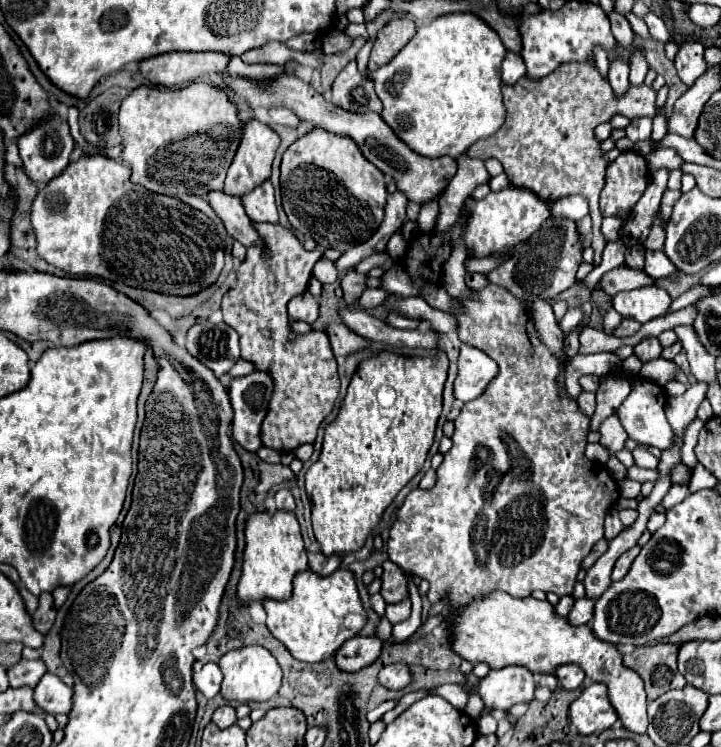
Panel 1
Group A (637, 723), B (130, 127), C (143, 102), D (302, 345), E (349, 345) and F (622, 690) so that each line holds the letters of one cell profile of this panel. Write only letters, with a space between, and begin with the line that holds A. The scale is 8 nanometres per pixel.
A F
B C
D
E

